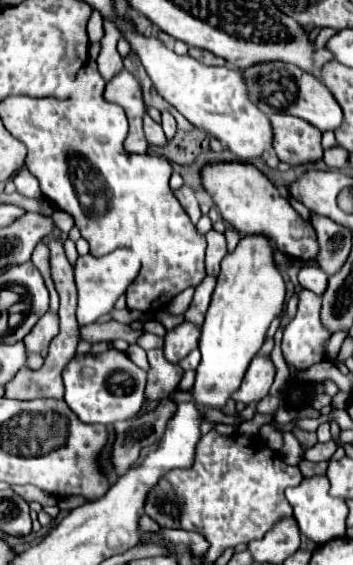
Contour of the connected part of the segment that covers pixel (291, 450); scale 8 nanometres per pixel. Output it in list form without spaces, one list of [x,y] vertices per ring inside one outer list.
[[[288,430],[288,432],[282,432],[282,436],[284,436],[284,450],[282,450],[282,458],[284,458],[284,462],[290,462],[292,466],[296,466],[298,462],[300,462],[300,442],[298,442],[298,438],[294,436],[294,432],[292,430]]]

